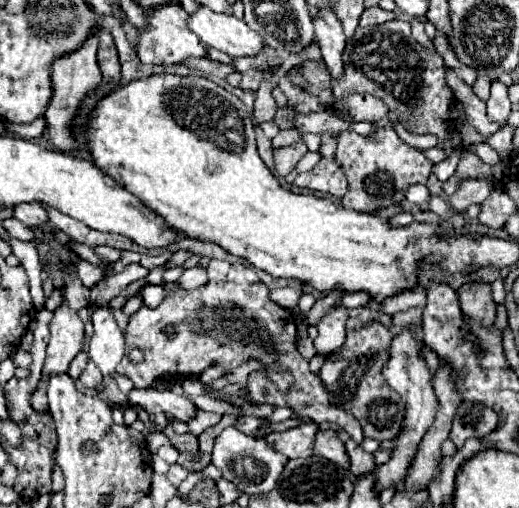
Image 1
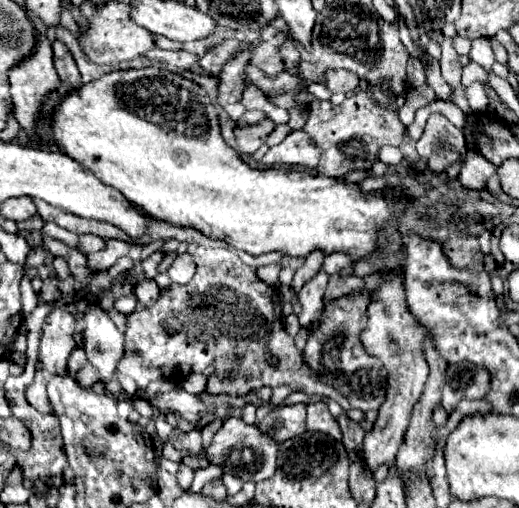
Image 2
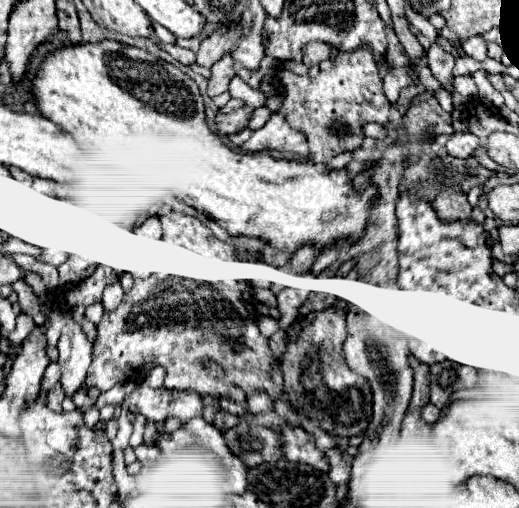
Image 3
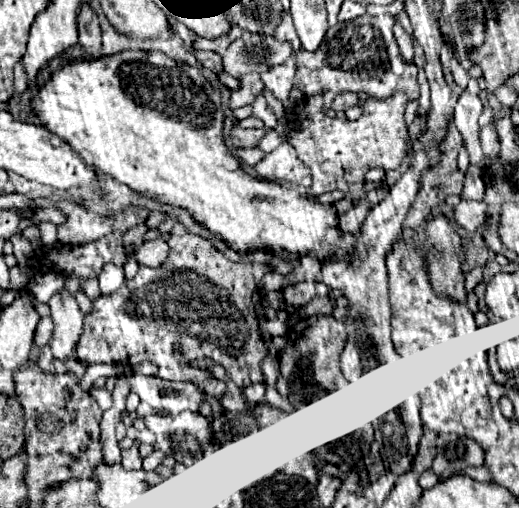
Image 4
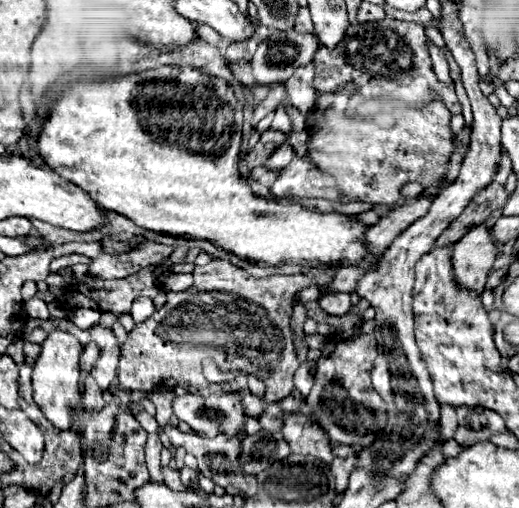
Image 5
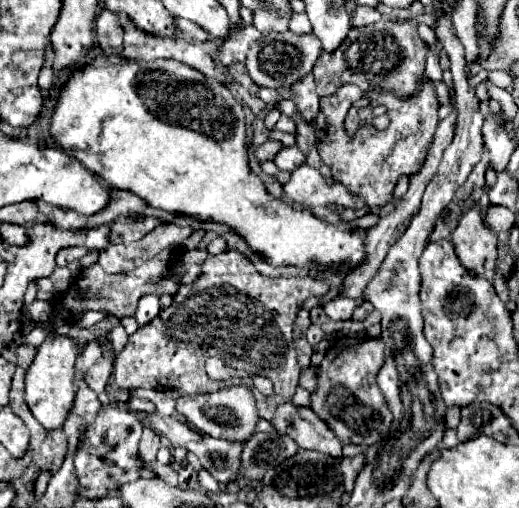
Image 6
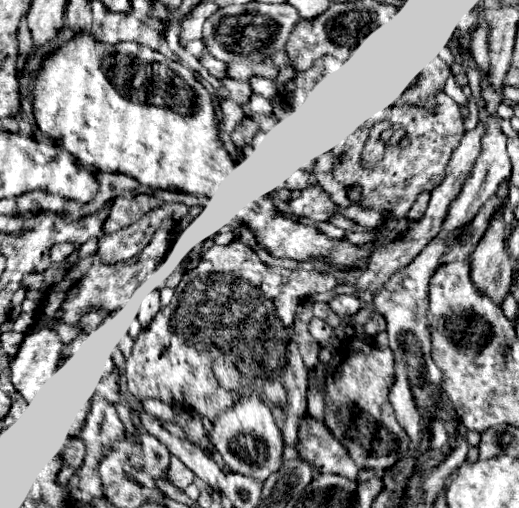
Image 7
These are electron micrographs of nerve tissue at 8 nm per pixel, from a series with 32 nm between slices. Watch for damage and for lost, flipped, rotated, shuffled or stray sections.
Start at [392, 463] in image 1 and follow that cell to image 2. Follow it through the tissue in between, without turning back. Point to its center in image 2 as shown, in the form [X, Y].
[390, 335]

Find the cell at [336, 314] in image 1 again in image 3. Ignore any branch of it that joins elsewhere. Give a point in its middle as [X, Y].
[288, 303]

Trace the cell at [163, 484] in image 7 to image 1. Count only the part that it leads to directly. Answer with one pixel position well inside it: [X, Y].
[177, 473]

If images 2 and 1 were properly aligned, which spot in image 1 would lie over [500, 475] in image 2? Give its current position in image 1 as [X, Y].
[507, 506]

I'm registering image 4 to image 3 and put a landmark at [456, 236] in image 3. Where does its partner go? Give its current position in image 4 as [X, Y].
[446, 324]

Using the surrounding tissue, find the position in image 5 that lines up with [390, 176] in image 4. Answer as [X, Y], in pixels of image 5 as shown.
[433, 195]

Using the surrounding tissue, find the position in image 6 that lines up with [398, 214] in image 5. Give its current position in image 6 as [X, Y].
[396, 214]

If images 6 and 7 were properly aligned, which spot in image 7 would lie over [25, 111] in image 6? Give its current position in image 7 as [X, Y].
[9, 102]

